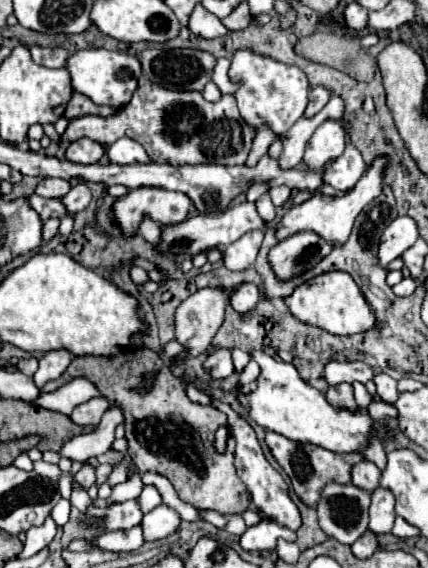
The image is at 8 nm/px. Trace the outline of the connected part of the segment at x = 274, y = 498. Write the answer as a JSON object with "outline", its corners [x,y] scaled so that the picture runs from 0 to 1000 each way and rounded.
{"outline":[[[495,704],[495,715],[509,718],[509,722],[519,722],[519,725],[533,732],[533,743],[537,743],[537,750],[542,750],[542,764],[547,764],[547,771],[551,771],[551,799],[547,799],[551,810],[547,810],[547,817],[551,817],[551,827],[556,827],[561,845],[575,852],[575,859],[579,859],[579,866],[584,866],[589,887],[593,887],[617,908],[626,908],[631,915],[640,915],[645,923],[668,926],[668,930],[678,930],[678,933],[696,933],[696,926],[701,926],[701,901],[696,901],[692,887],[678,880],[678,873],[673,873],[673,856],[668,856],[668,849],[664,849],[659,838],[631,820],[631,813],[617,806],[612,789],[607,789],[607,778],[603,778],[598,761],[589,757],[589,750],[584,750],[556,725],[547,725],[533,711],[519,711],[519,708],[509,708],[509,704]]]}

